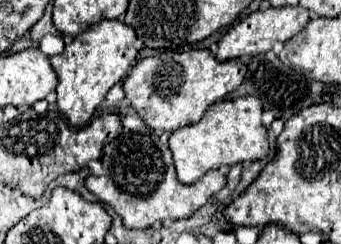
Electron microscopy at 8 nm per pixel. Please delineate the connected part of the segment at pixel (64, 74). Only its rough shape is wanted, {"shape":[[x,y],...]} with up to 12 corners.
{"shape":[[106,20],[50,58],[58,108],[84,126],[138,56]]}

